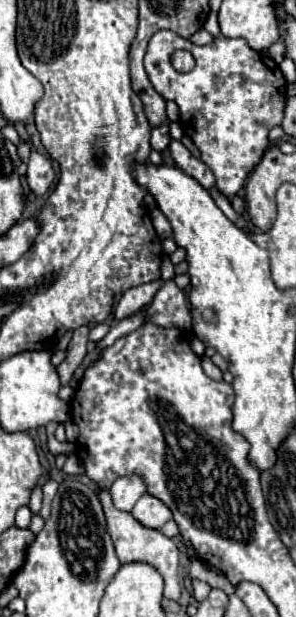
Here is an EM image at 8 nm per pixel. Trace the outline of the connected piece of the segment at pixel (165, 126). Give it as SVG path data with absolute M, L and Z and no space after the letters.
M163 122L161 126L155 126L153 128L153 134L151 134L151 148L155 150L163 150L167 148L171 142L171 136L169 136L169 122Z

